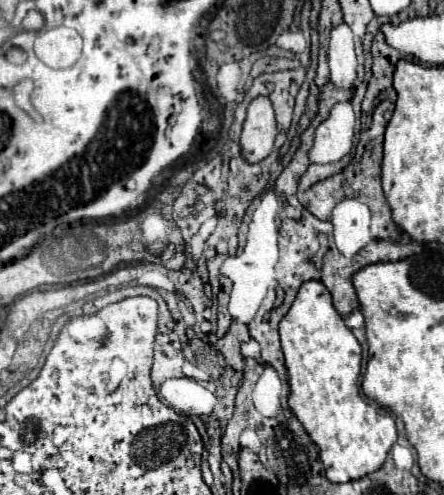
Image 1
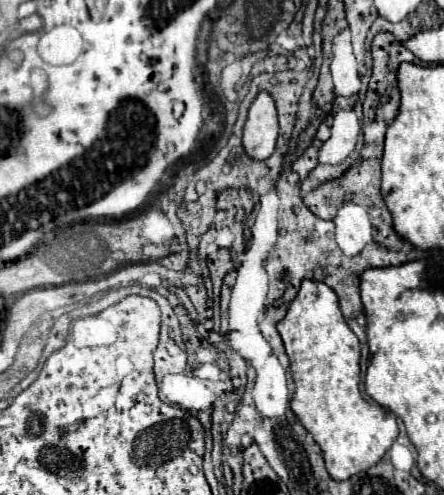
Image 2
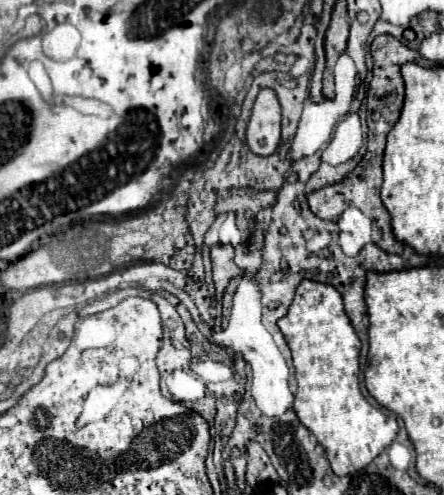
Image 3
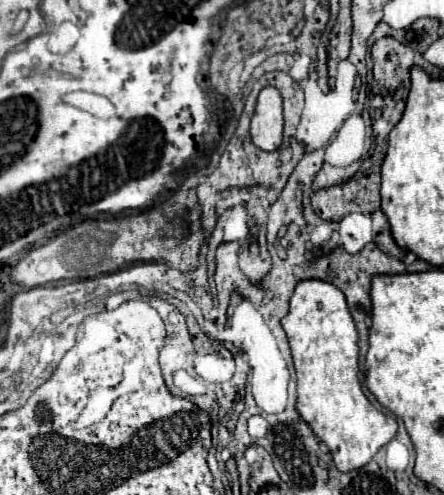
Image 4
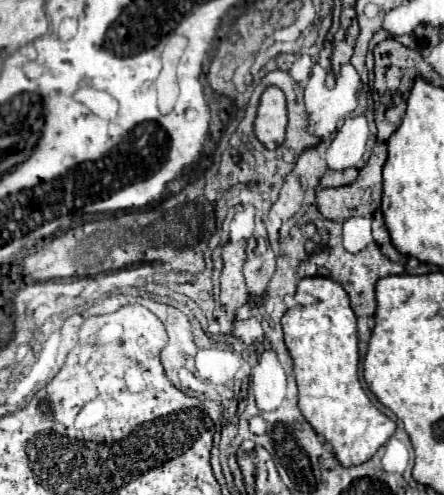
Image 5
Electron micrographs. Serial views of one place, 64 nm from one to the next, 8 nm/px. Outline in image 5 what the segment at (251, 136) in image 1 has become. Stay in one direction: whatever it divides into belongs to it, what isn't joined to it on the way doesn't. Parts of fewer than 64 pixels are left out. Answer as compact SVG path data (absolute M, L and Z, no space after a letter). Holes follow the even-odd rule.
M268 86L260 96L254 134L268 150L276 150L284 142L286 128L286 98L276 86Z

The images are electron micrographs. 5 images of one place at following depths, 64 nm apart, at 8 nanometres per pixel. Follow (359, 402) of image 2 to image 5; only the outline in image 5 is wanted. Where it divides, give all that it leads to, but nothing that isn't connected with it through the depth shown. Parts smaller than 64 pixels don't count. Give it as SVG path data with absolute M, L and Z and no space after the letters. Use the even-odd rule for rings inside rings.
M302 278L294 306L282 316L284 340L294 360L298 408L320 438L332 444L340 466L358 466L370 460L390 440L396 422L382 414L366 396L358 380L358 332L348 294L330 278Z

